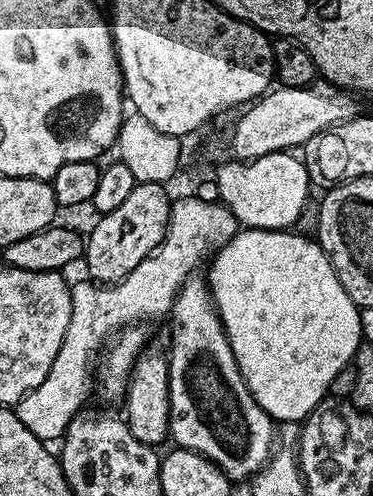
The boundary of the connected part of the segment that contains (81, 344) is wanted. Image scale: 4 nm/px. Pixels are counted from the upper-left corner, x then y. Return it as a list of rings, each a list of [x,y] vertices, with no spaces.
[[[195,196],[182,198],[179,202],[177,199],[170,207],[170,223],[162,243],[144,260],[140,260],[140,264],[136,264],[136,268],[132,268],[132,272],[128,272],[128,276],[124,276],[121,282],[95,284],[90,280],[78,283],[75,281],[70,287],[72,320],[68,320],[68,332],[64,332],[64,344],[60,344],[60,352],[56,352],[56,360],[52,360],[52,368],[48,368],[48,376],[44,376],[40,388],[32,388],[32,392],[25,394],[16,403],[20,424],[24,424],[24,428],[28,428],[32,436],[36,436],[41,442],[47,444],[54,444],[65,438],[68,424],[72,424],[74,417],[85,407],[82,405],[90,394],[90,386],[92,390],[92,379],[96,374],[96,359],[103,347],[107,345],[108,339],[117,334],[123,326],[132,326],[146,320],[142,318],[158,318],[161,314],[162,317],[169,315],[180,288],[187,278],[197,271],[194,269],[202,261],[205,263],[213,252],[227,246],[239,229],[240,223],[233,212],[218,202],[201,202]]]

